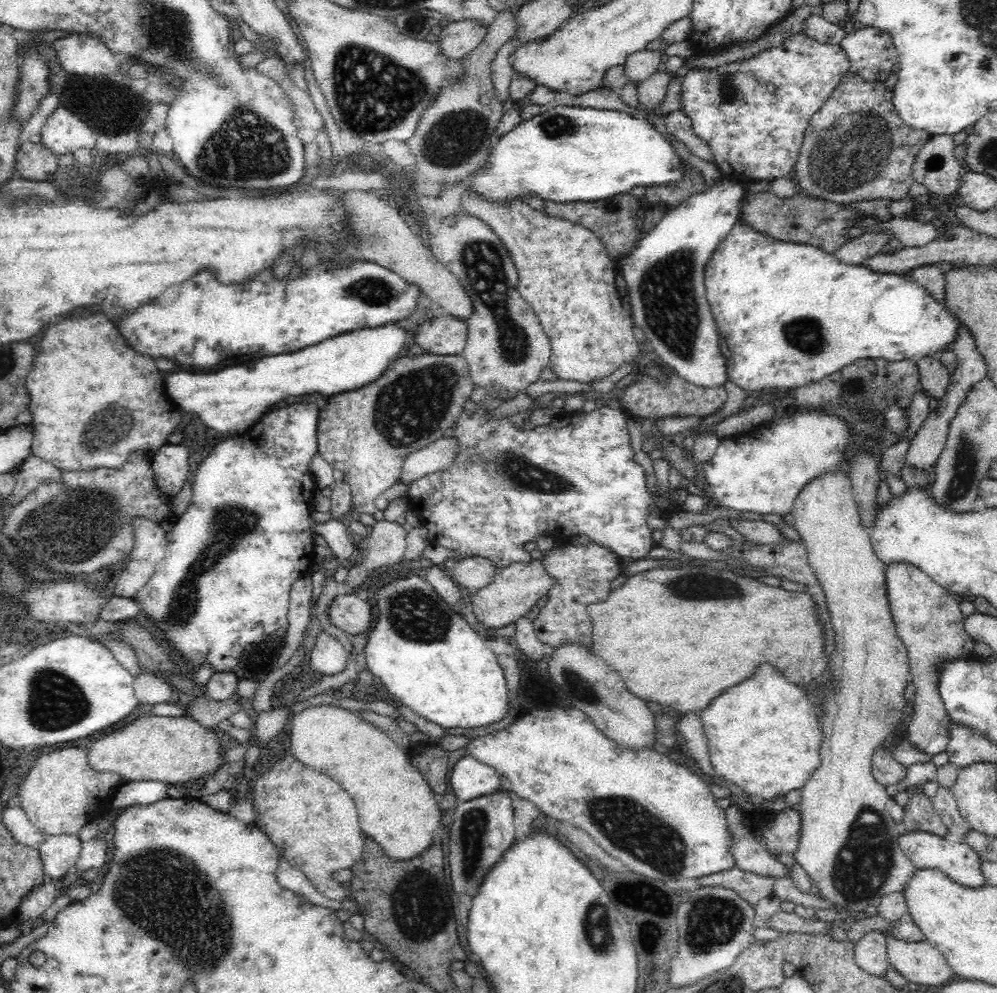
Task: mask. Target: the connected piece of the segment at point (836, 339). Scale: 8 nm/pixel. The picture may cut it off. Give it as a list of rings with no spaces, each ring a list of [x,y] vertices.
[[[741,217],[734,222],[730,232],[722,238],[711,258],[704,264],[704,290],[706,290],[706,301],[712,310],[712,316],[716,318],[720,336],[721,353],[726,359],[726,369],[729,382],[746,392],[754,394],[754,390],[764,388],[804,388],[804,386],[820,382],[824,376],[830,376],[838,372],[840,368],[852,364],[864,358],[884,359],[890,362],[902,362],[903,360],[920,357],[936,357],[946,350],[951,350],[955,341],[960,322],[954,314],[939,300],[936,300],[923,286],[916,281],[908,279],[905,274],[892,274],[888,272],[877,272],[865,268],[862,264],[844,264],[833,256],[833,253],[826,253],[819,246],[811,244],[799,244],[799,242],[784,242],[772,238],[764,232],[757,232],[748,224],[743,222]]]

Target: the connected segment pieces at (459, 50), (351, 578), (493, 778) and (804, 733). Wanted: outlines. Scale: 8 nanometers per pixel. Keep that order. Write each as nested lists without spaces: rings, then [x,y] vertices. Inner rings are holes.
[[[472,18],[452,22],[446,28],[437,30],[439,50],[447,58],[463,58],[483,41],[488,29],[486,25],[480,25],[479,21],[472,21]]]
[[[383,519],[370,526],[368,534],[368,550],[361,561],[352,562],[345,583],[341,585],[343,594],[350,594],[358,588],[372,570],[388,564],[396,564],[404,557],[406,550],[406,536],[411,527],[409,524],[390,522]]]
[[[466,754],[453,765],[449,781],[459,803],[500,790],[500,777],[495,768]]]
[[[760,666],[760,674],[756,674],[756,678],[748,678],[748,682],[740,682],[740,686],[732,686],[732,690],[720,694],[716,702],[710,701],[701,710],[699,717],[707,736],[713,769],[750,797],[763,798],[766,802],[774,796],[785,796],[790,790],[802,788],[820,766],[823,733],[818,724],[817,709],[802,687],[790,684],[774,666]]]

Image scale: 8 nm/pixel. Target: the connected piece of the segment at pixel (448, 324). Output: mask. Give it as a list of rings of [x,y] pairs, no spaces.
[[[456,316],[434,317],[420,325],[415,332],[415,344],[424,352],[442,356],[460,355],[467,340],[467,321]]]

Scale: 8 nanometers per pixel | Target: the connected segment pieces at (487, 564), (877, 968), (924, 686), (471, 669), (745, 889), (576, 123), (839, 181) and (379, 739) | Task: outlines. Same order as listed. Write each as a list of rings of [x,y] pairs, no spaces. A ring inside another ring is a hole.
[[[474,556],[458,560],[449,573],[460,586],[480,590],[488,586],[500,570],[502,566],[496,566],[491,560]]]
[[[877,931],[868,932],[853,947],[854,962],[860,969],[871,975],[884,977],[889,967],[887,959],[887,941]]]
[[[892,563],[885,568],[885,588],[888,591],[889,610],[897,636],[905,645],[909,669],[916,687],[914,712],[908,727],[909,741],[925,754],[944,752],[949,742],[950,718],[938,694],[938,669],[940,662],[948,659],[978,658],[972,647],[973,638],[965,629],[958,598],[936,584],[923,570],[908,563]]]
[[[419,575],[401,576],[395,578],[381,587],[379,587],[374,595],[374,606],[376,608],[376,624],[372,631],[368,634],[366,642],[363,646],[363,653],[366,659],[368,671],[374,677],[378,677],[381,683],[390,695],[396,698],[404,706],[410,708],[414,712],[420,714],[429,720],[438,724],[443,729],[445,728],[478,728],[478,726],[488,726],[498,722],[504,718],[506,710],[508,710],[508,688],[506,686],[506,678],[504,678],[503,668],[499,664],[497,655],[492,652],[486,645],[484,637],[476,628],[472,628],[458,613],[457,606],[444,602],[433,586],[428,582],[428,579],[420,577]]]
[[[735,866],[735,868],[729,869],[728,871],[724,871],[722,873],[710,874],[708,877],[700,877],[696,879],[696,882],[698,883],[698,886],[702,888],[728,888],[729,890],[732,890],[733,893],[739,896],[739,898],[743,902],[746,902],[752,909],[754,909],[755,914],[755,909],[757,908],[757,905],[761,902],[761,900],[773,896],[773,886],[775,880],[771,877],[760,876],[752,872],[744,871]]]
[[[546,107],[532,120],[504,134],[487,157],[488,174],[472,178],[472,188],[480,197],[495,202],[500,202],[500,198],[518,200],[522,194],[536,194],[543,201],[551,202],[590,202],[624,194],[633,186],[669,186],[688,176],[686,162],[652,123],[614,109]]]
[[[854,72],[842,78],[820,106],[819,112],[811,116],[804,132],[794,170],[805,191],[818,199],[842,205],[882,199],[892,202],[909,198],[910,187],[915,182],[913,162],[931,134],[906,125],[897,116],[892,97],[893,89],[888,88],[884,81],[866,80]]]
[[[319,704],[315,706],[306,707],[304,710],[300,711],[298,714],[295,714],[294,718],[290,720],[290,747],[291,754],[296,760],[302,762],[306,766],[317,770],[319,773],[324,773],[326,776],[334,779],[337,783],[340,783],[340,786],[350,795],[350,798],[354,801],[356,807],[356,813],[358,813],[358,822],[360,828],[363,830],[365,835],[372,837],[374,841],[377,842],[381,846],[381,850],[384,851],[386,855],[390,859],[394,859],[394,861],[404,861],[408,860],[408,858],[413,858],[413,856],[422,855],[426,850],[428,850],[428,846],[432,844],[434,841],[432,839],[432,834],[434,834],[434,830],[438,828],[440,824],[440,808],[438,807],[438,800],[434,800],[432,798],[433,791],[430,788],[430,785],[426,782],[426,779],[422,777],[422,773],[420,773],[419,769],[416,769],[416,766],[411,764],[409,760],[409,756],[406,755],[396,743],[392,742],[392,739],[388,738],[388,735],[377,727],[376,725],[366,721],[360,716],[358,712],[352,712],[343,707],[339,707],[337,705],[329,705],[329,704]]]

